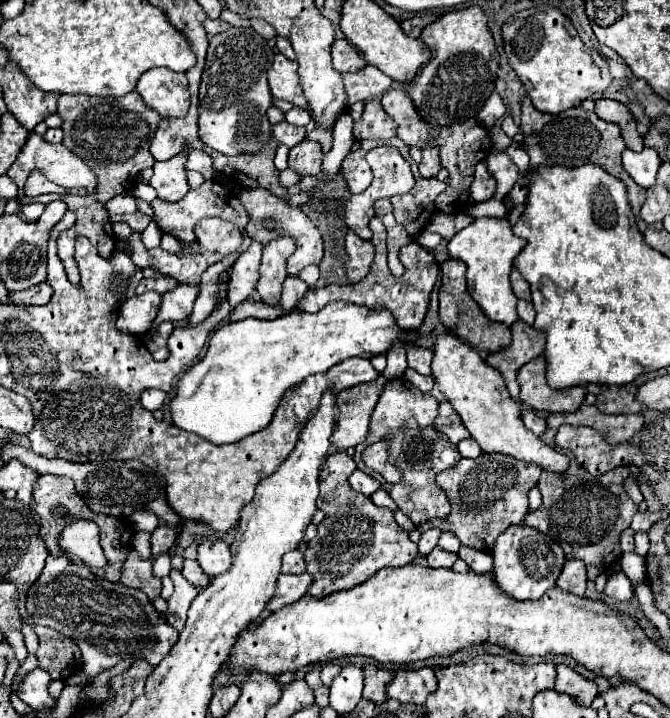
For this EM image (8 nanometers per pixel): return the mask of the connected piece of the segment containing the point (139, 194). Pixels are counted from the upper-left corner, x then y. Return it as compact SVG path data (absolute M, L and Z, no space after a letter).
M139 183L136 185L137 188L132 191L132 194L141 200L151 203L157 198L157 193L153 187L146 183Z

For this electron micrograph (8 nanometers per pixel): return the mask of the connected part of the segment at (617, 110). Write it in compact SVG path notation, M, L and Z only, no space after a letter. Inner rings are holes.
M598 99L596 101L596 115L600 119L606 119L606 121L612 121L612 123L620 125L622 137L624 137L628 149L632 149L632 151L642 151L644 149L642 137L636 131L636 119L632 117L632 113L626 105L622 105L614 99Z

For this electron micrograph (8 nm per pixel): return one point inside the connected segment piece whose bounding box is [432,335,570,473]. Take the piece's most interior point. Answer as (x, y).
(492, 417)

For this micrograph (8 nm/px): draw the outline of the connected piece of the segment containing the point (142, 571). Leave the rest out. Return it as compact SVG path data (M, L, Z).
M134 549L128 553L128 559L122 567L122 579L120 583L132 589L140 589L148 595L148 599L156 599L160 597L160 589L162 589L162 581L154 577L152 573L152 565L154 559L142 559Z

